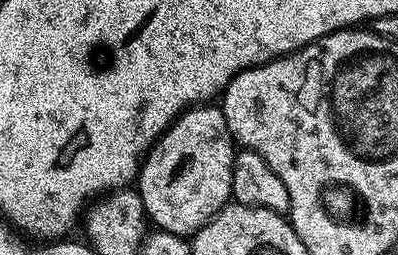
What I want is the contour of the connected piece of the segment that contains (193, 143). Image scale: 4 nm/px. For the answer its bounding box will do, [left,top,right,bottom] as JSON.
[136,103,236,238]

